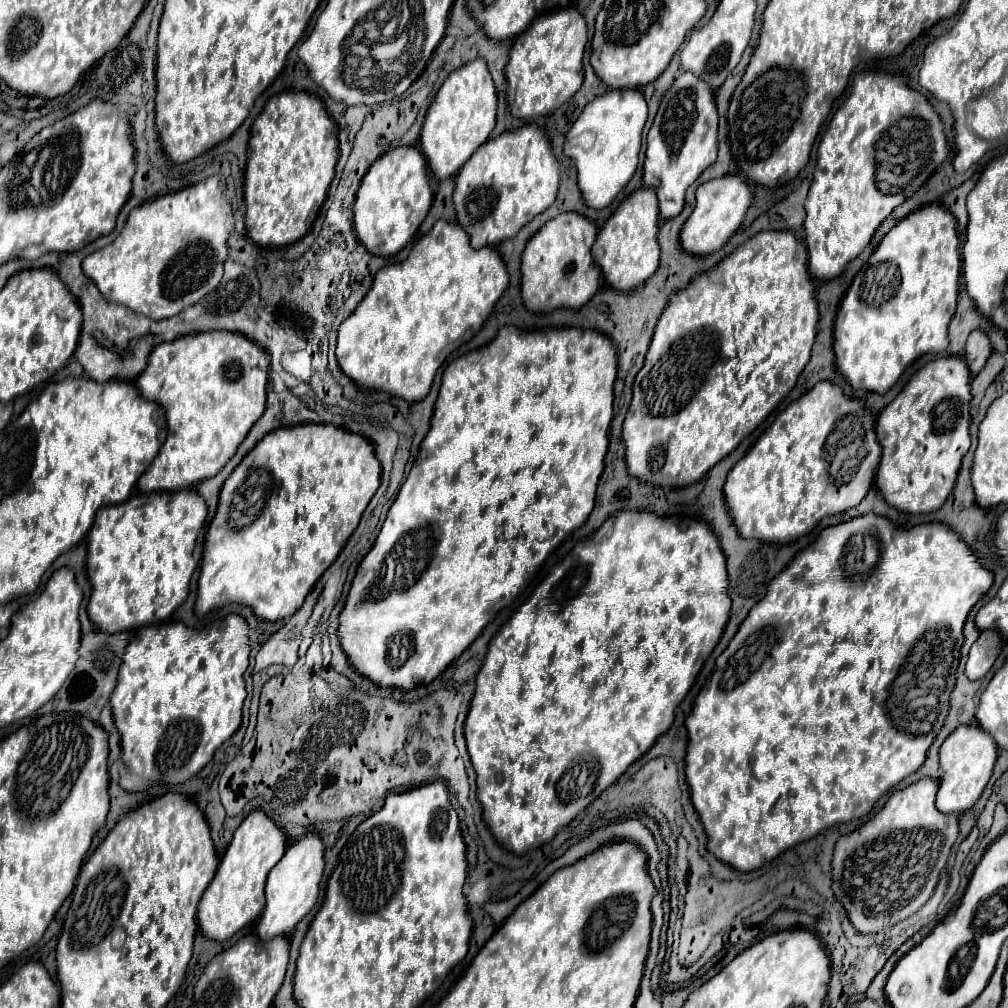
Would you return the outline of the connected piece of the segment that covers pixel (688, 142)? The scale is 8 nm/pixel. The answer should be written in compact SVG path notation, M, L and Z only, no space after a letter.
M683 72L665 92L655 122L647 134L647 152L643 166L645 188L655 186L659 196L659 214L663 220L675 218L685 204L685 190L717 158L717 106L713 90L693 72Z

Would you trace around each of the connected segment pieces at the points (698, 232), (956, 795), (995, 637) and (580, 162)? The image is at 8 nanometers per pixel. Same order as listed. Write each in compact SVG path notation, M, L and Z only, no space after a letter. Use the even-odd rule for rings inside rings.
M727 174L715 180L709 180L697 188L697 204L687 222L681 228L681 248L693 256L705 256L721 250L725 242L737 232L743 222L743 216L751 204L751 192L747 182L735 174Z
M971 724L971 726L959 726L945 742L941 748L941 770L943 778L939 782L939 792L937 792L937 808L945 814L963 814L969 810L981 796L983 788L987 786L993 766L997 760L997 746L983 732L983 728Z
M985 630L979 634L977 642L971 646L969 660L965 664L965 674L971 680L983 678L1001 652L1001 636L995 630Z
M609 90L585 106L565 136L563 154L577 166L581 198L591 208L607 208L631 180L641 150L641 134L647 120L647 102L641 90Z

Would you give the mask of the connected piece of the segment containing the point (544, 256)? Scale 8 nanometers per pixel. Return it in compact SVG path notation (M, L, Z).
M561 212L527 242L521 256L521 298L535 314L551 314L559 308L579 310L601 284L601 270L593 262L591 246L597 228L577 212Z

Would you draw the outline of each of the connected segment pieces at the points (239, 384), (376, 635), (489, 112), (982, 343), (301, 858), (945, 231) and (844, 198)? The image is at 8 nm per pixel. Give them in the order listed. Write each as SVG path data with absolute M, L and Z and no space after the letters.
M201 332L175 338L173 342L157 344L149 354L147 368L137 376L135 386L139 394L153 400L165 408L167 416L167 440L151 462L151 468L143 472L137 488L141 492L175 492L183 488L193 488L199 482L215 476L227 460L235 454L239 444L245 440L247 432L265 412L267 402L267 378L269 378L269 356L253 340L243 334L231 332Z
M505 326L499 330L497 338L493 342L489 342L487 346L479 348L479 350L473 350L469 354L463 354L459 356L457 360L453 360L445 372L443 372L443 382L441 382L441 390L439 390L439 398L437 398L437 404L435 404L435 412L433 412L433 418L431 418L431 430L427 432L427 436L423 438L419 446L419 453L417 454L417 462L413 464L405 484L401 486L399 494L397 494L397 500L393 502L387 518L385 518L385 524L373 544L373 548L369 550L369 554L361 560L359 568L357 568L357 574L353 578L353 584L351 584L351 590L349 590L349 596L347 596L347 602L339 614L339 628L337 628L337 636L339 636L339 642L341 642L341 648L345 650L349 662L353 664L353 668L367 676L373 684L377 686L387 686L387 688L401 688L401 690L413 690L421 684L429 684L431 680L435 680L455 658L459 658L463 654L465 648L469 648L469 644L481 634L481 630L487 626L487 622L491 622L495 618L495 614L509 606L515 596L529 584L529 580L533 578L535 570L541 566L541 562L567 538L567 534L571 534L575 528L579 528L587 516L591 514L593 510L593 502L595 502L595 490L597 490L597 482L599 482L599 476L603 472L603 460L605 460L605 454L607 454L607 446L609 446L609 424L611 424L611 418L613 418L613 382L615 382L615 376L617 376L617 350L615 350L615 344L601 332L597 330L579 330L579 328L549 328L549 330L539 330L539 332L525 332L525 330L519 330L519 328L513 328L513 326Z
M481 58L451 72L449 78L439 88L425 116L425 124L419 138L419 146L427 160L429 176L433 176L435 180L457 176L457 172L471 158L471 154L489 138L495 126L495 110L497 92L487 70L487 64Z
M975 330L969 334L967 346L965 346L965 362L971 370L971 374L981 372L987 358L991 356L991 342L983 330Z
M307 834L305 838L297 840L293 846L289 844L285 856L269 872L267 888L265 888L267 904L257 924L257 938L261 944L267 944L267 940L273 940L275 936L291 934L295 926L303 920L303 916L311 912L311 908L315 906L319 898L319 882L325 868L323 852L325 852L325 846L321 842L321 836Z
M941 204L925 205L925 208L911 212L885 234L867 260L867 268L861 268L853 278L835 318L835 364L853 388L885 394L913 360L927 352L943 352L947 348L947 328L955 314L959 272L961 254L957 220Z
M871 72L855 76L853 88L845 104L833 114L817 148L817 166L813 184L805 200L805 244L809 262L807 268L817 280L837 278L847 262L869 244L879 224L907 198L911 198L935 168L949 156L943 124L933 106L923 94L911 90L903 76L887 72Z

